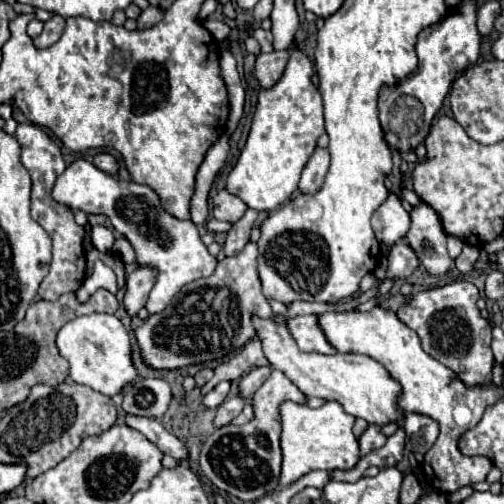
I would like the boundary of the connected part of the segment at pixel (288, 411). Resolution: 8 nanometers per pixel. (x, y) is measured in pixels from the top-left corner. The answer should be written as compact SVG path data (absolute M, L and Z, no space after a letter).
M295 402L281 404L281 448L283 466L279 486L285 488L311 470L351 470L359 462L359 444L353 434L355 416L347 414L339 402L327 402L321 408L309 408Z

